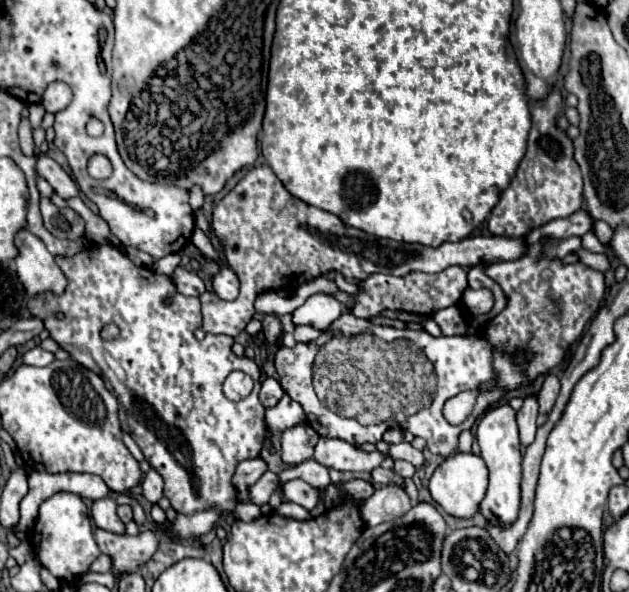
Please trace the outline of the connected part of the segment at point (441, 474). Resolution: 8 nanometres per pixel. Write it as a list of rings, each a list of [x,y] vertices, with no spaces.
[[[452,453],[448,455],[430,477],[432,499],[454,517],[472,517],[478,511],[480,501],[484,499],[488,485],[488,467],[480,455],[474,453]]]

